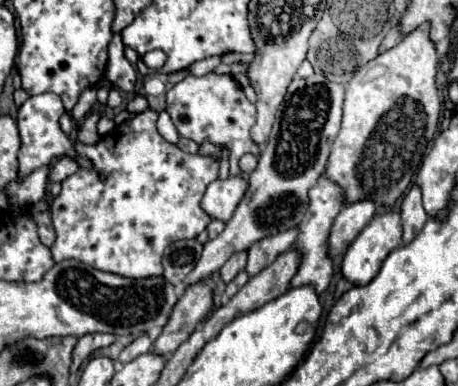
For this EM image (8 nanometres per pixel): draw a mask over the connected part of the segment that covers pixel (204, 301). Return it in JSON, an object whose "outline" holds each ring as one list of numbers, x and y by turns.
{"outline":[[207,279,189,285,183,297,177,301,167,325,155,341,155,353,167,355,173,353,195,329,199,321,203,321,213,309,213,287]]}

